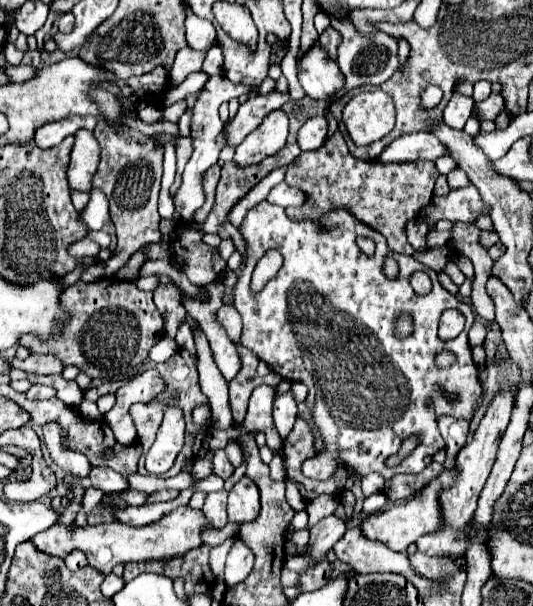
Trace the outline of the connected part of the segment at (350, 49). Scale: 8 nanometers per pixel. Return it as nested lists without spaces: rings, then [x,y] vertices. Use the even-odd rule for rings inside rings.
[[[332,19],[332,27],[336,27],[344,37],[342,45],[338,47],[338,65],[340,65],[340,71],[346,75],[344,93],[348,93],[354,87],[368,85],[368,83],[380,85],[398,71],[398,67],[400,67],[400,63],[398,63],[398,41],[394,37],[390,37],[382,31],[378,31],[372,37],[364,37],[354,29],[352,21],[340,21],[340,19]]]

